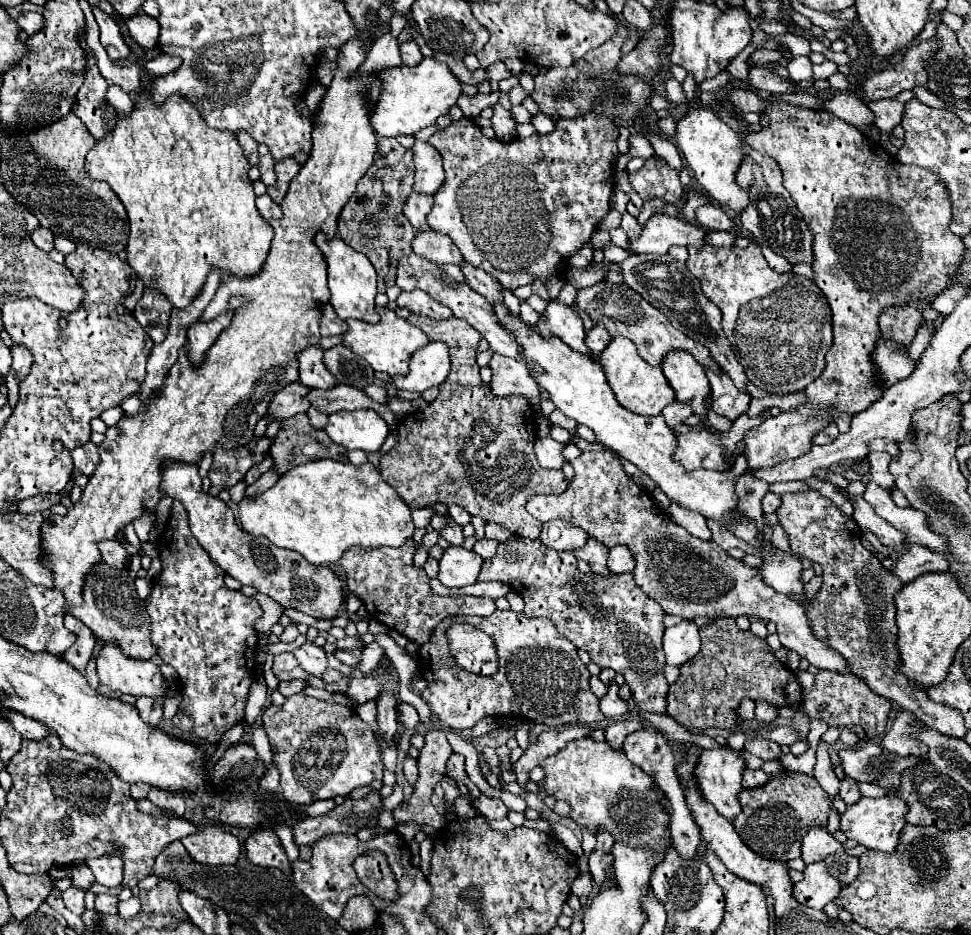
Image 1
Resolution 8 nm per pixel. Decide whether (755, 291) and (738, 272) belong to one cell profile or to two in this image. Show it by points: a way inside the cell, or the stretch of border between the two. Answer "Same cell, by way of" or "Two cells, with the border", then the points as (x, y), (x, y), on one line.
Same cell, by way of (756, 289)

